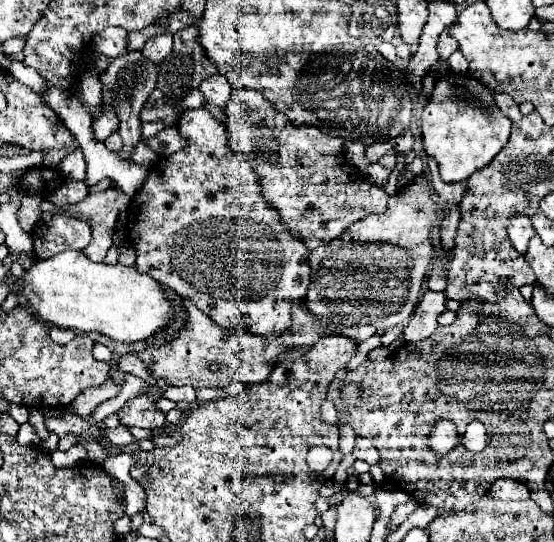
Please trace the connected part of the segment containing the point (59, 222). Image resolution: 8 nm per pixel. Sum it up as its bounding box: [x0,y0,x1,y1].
[37,214,91,259]

